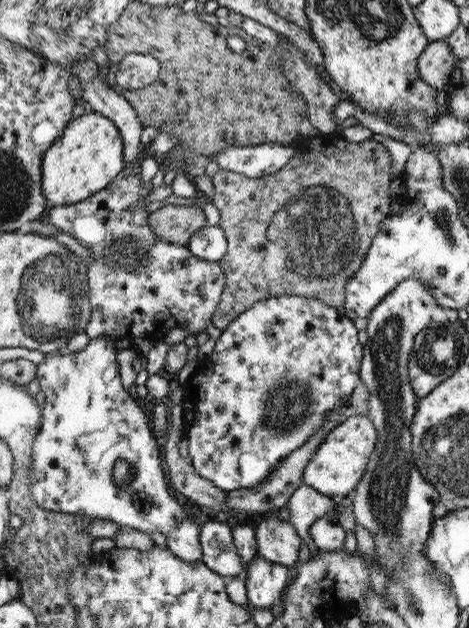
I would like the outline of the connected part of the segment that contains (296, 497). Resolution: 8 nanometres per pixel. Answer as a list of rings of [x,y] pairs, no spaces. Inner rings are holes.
[[[302,483],[291,495],[290,501],[286,505],[290,510],[289,523],[294,525],[301,542],[308,546],[311,555],[316,555],[319,550],[310,537],[310,525],[334,509],[335,500],[341,502],[335,497],[325,496],[313,487]]]

